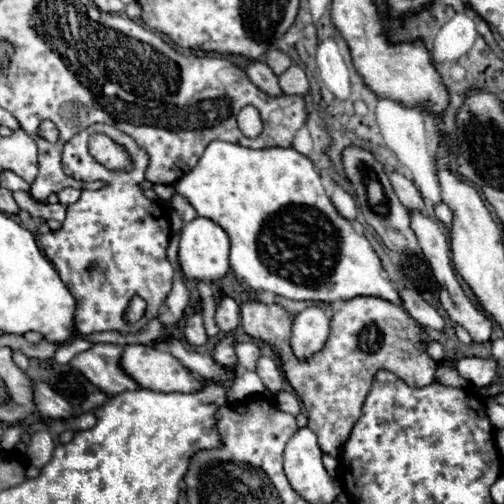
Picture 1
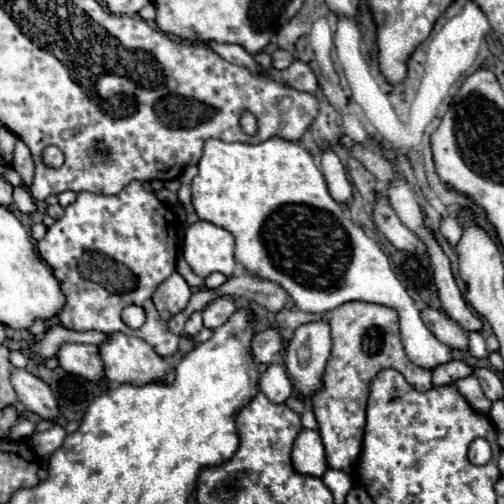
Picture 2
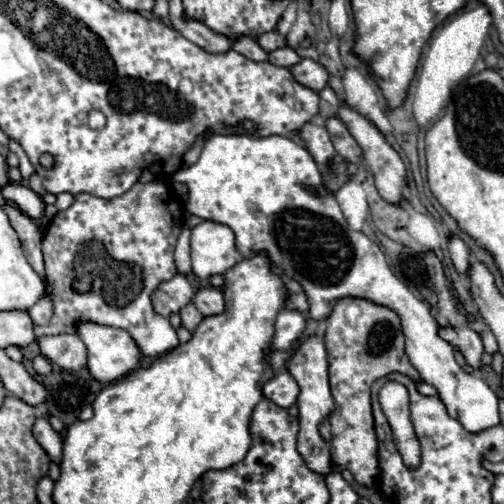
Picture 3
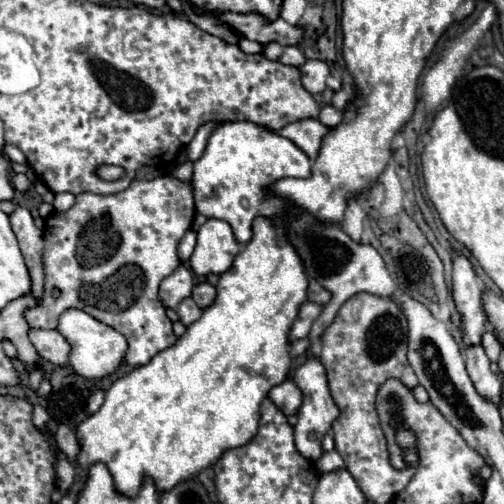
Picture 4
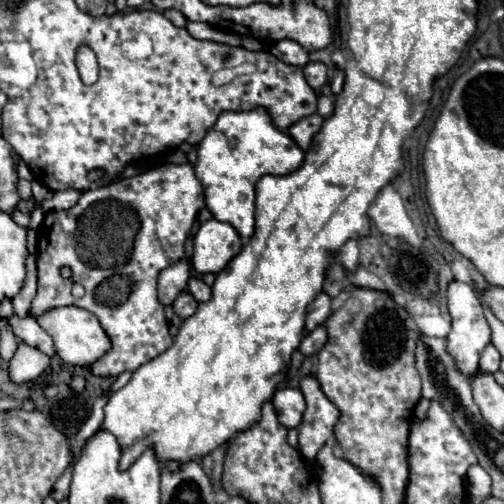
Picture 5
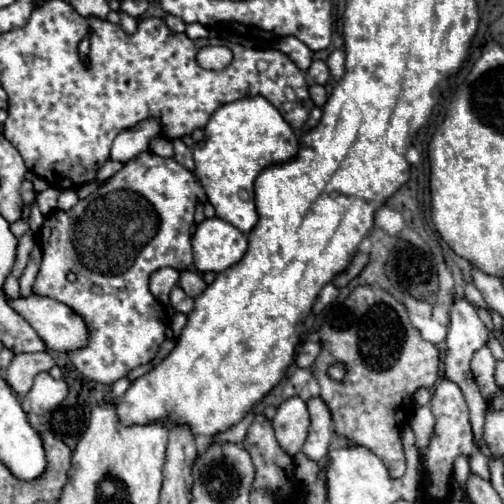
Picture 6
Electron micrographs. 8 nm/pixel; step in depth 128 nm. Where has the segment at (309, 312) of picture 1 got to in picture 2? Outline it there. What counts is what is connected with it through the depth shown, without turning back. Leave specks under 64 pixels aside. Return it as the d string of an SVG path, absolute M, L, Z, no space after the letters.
M326 322L304 324L294 332L294 338L290 340L286 350L286 370L290 378L294 380L294 388L306 400L310 400L310 396L322 390L322 374L324 374L328 358L330 358L330 326Z

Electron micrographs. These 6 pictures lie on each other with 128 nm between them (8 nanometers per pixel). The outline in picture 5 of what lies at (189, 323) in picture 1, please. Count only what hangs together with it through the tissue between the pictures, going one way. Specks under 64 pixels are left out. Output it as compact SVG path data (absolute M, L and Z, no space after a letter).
M182 292L176 300L174 300L174 312L182 318L182 320L186 320L186 318L190 318L194 312L196 312L196 306L198 306L198 302L192 298L192 294L188 294L188 292Z

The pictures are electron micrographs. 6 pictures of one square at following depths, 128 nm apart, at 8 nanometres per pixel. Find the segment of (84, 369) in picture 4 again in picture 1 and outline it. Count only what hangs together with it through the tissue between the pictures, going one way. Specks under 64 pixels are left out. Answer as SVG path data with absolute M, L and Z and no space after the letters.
M128 344L120 356L120 368L142 388L156 392L196 392L200 380L170 352L146 344Z

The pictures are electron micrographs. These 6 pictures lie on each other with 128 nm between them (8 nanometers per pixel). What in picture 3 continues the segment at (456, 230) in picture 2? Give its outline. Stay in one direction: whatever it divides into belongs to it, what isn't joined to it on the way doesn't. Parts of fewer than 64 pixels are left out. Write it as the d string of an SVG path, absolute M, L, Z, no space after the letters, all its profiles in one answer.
M452 236L452 238L450 238L448 250L450 250L450 258L452 258L454 268L458 270L458 274L460 274L460 276L468 276L468 268L470 268L470 250L466 248L466 244L464 244L460 238Z

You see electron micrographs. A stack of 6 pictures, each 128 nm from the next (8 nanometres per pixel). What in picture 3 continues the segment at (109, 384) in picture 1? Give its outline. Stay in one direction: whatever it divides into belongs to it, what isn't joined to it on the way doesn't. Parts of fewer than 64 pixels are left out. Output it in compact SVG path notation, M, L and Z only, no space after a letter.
M76 334L40 336L38 346L42 356L64 370L80 370L86 366L86 346Z

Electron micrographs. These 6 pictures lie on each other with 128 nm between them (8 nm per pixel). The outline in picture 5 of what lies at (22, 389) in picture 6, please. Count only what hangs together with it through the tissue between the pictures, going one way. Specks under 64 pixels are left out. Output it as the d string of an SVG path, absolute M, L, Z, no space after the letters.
M18 344L18 350L8 366L8 374L14 384L24 384L38 378L48 366L50 358L44 352L40 352L38 348L30 348L26 344Z

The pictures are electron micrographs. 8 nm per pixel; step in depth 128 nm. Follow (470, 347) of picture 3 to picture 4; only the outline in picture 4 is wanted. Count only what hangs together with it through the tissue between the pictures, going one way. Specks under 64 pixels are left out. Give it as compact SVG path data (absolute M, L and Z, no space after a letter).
M472 346L464 350L466 354L466 370L476 388L476 392L488 402L502 406L502 382L490 370L490 360L482 346Z

